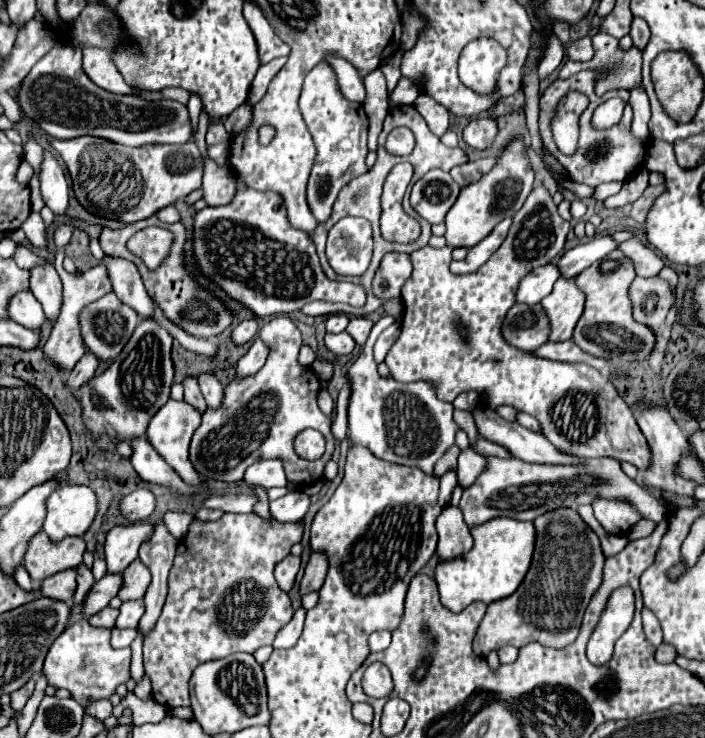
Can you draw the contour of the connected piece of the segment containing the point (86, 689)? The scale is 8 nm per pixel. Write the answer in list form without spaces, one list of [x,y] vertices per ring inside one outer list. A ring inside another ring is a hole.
[[[86,619],[74,621],[68,629],[64,629],[60,639],[56,639],[56,643],[52,643],[52,647],[50,647],[48,655],[46,655],[44,675],[48,677],[48,683],[58,687],[58,689],[68,689],[72,693],[72,697],[76,701],[80,701],[82,707],[86,707],[86,703],[90,703],[94,699],[110,697],[116,691],[116,687],[120,683],[126,683],[128,677],[130,677],[130,649],[112,649],[108,639],[110,639],[108,629],[92,627]]]

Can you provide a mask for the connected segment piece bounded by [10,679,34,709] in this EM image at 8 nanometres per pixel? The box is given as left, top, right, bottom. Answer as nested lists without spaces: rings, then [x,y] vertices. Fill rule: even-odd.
[[[30,679],[24,687],[20,687],[20,691],[14,691],[12,697],[12,707],[14,709],[22,709],[26,705],[26,701],[30,699],[30,695],[34,693],[34,679]]]

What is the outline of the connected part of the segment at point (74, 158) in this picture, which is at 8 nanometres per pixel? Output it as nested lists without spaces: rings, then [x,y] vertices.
[[[78,137],[70,141],[50,139],[52,149],[62,157],[72,177],[72,189],[78,203],[92,215],[116,217],[124,225],[136,223],[156,215],[160,209],[176,203],[178,199],[190,195],[202,185],[202,157],[196,143],[188,145],[144,145],[138,149],[124,147],[118,143],[108,143],[106,139],[96,137]]]

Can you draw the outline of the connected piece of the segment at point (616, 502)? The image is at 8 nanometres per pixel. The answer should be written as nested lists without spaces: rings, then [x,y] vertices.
[[[596,499],[592,507],[596,519],[608,533],[626,535],[630,527],[640,521],[640,515],[636,515],[636,511],[632,511],[632,507],[620,499]]]

